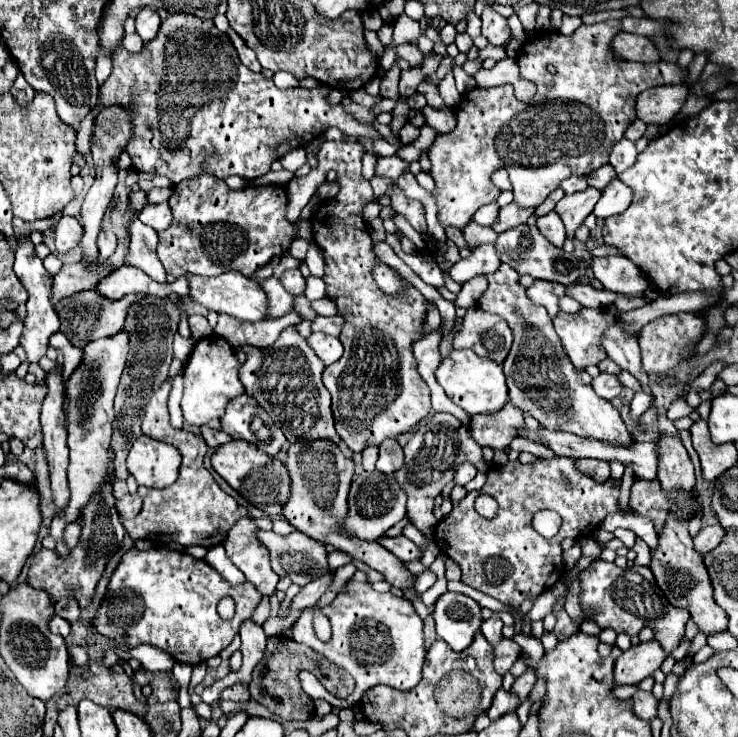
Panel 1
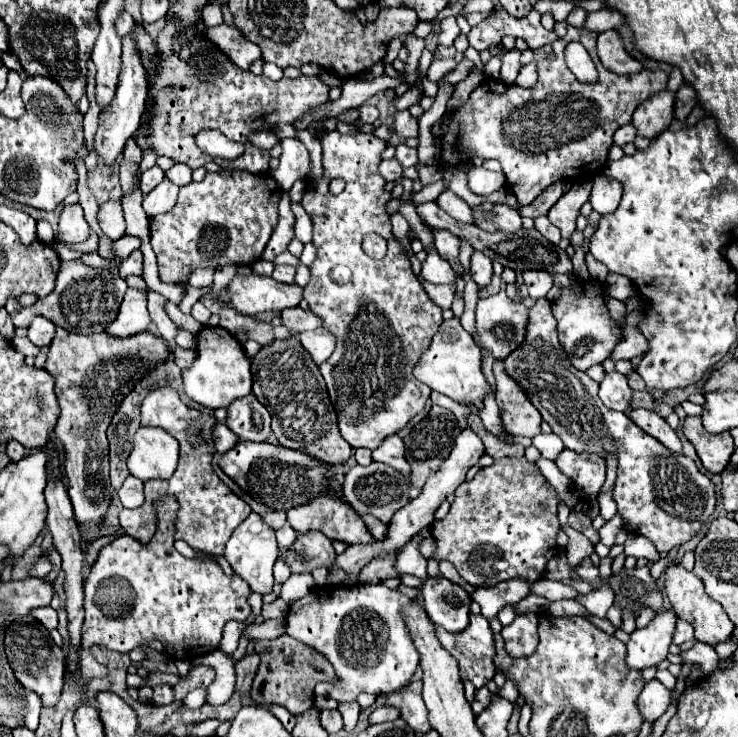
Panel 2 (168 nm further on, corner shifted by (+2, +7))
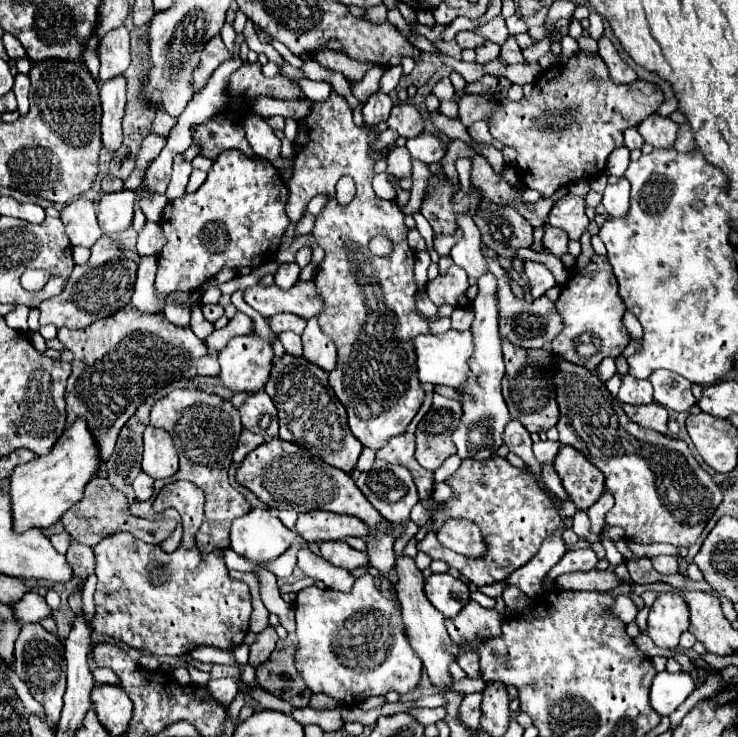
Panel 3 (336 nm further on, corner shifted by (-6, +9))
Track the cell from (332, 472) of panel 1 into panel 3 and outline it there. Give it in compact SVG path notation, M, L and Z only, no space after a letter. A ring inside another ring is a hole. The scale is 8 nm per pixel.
M318 510L300 514L294 530L306 542L326 542L326 540L344 540L348 536L364 538L370 528L358 518Z

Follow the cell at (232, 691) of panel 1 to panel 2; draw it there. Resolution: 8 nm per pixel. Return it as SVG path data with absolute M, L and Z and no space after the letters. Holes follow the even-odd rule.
M250 654L244 656L238 664L236 664L236 692L238 694L248 694L252 688L252 680L256 676L256 668L258 668L258 654Z

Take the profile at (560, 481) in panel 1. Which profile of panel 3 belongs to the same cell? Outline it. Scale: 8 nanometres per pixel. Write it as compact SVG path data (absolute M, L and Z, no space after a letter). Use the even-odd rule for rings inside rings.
M466 458L462 460L460 468L446 478L446 484L452 488L452 496L446 502L438 502L436 498L430 500L432 530L422 542L418 542L418 550L426 552L432 560L448 562L478 588L484 584L506 580L514 570L530 562L536 556L544 538L548 538L560 526L560 516L546 492L538 488L530 474L514 468L506 458ZM448 518L466 518L478 524L488 544L488 550L482 558L468 558L440 546L440 542L436 540L436 532Z

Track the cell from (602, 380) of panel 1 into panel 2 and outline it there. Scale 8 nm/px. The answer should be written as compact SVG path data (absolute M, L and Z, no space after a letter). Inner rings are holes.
M608 372L604 376L604 380L600 382L600 400L612 408L612 410L622 410L626 412L630 408L630 400L632 400L632 390L626 382L626 376L622 376L620 372Z

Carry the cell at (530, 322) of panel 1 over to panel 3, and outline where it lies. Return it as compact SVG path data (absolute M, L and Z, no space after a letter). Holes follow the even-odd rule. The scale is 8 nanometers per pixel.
M558 358L554 382L560 404L558 440L578 448L604 474L606 492L616 500L606 524L624 528L624 538L636 544L694 544L722 502L722 492L694 460L686 442L630 422L598 376L582 366Z

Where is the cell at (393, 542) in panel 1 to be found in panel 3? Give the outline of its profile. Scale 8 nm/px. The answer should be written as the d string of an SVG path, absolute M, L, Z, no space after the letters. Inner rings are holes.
M272 438L270 442L252 450L238 466L236 480L240 486L254 492L270 508L294 510L298 514L312 510L348 514L360 518L368 528L374 528L382 520L378 510L374 510L370 502L362 498L358 486L346 472L322 462L320 458L314 458L310 452L282 438Z

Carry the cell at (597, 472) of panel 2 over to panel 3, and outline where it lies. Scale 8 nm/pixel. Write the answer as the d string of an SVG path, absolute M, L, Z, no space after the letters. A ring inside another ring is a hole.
M562 446L554 458L554 470L576 510L588 510L604 492L602 472L576 448Z

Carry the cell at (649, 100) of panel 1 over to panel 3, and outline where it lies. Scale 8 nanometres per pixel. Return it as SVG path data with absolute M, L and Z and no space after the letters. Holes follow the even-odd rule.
M652 114L638 126L638 132L654 148L670 148L674 146L678 124L674 124L670 118L660 118Z

